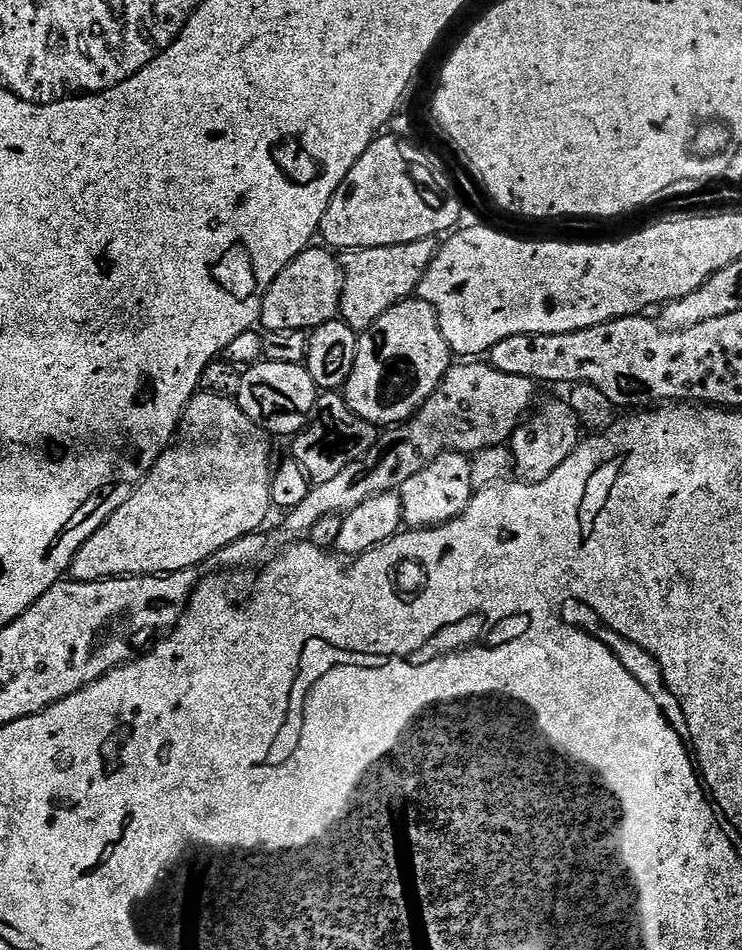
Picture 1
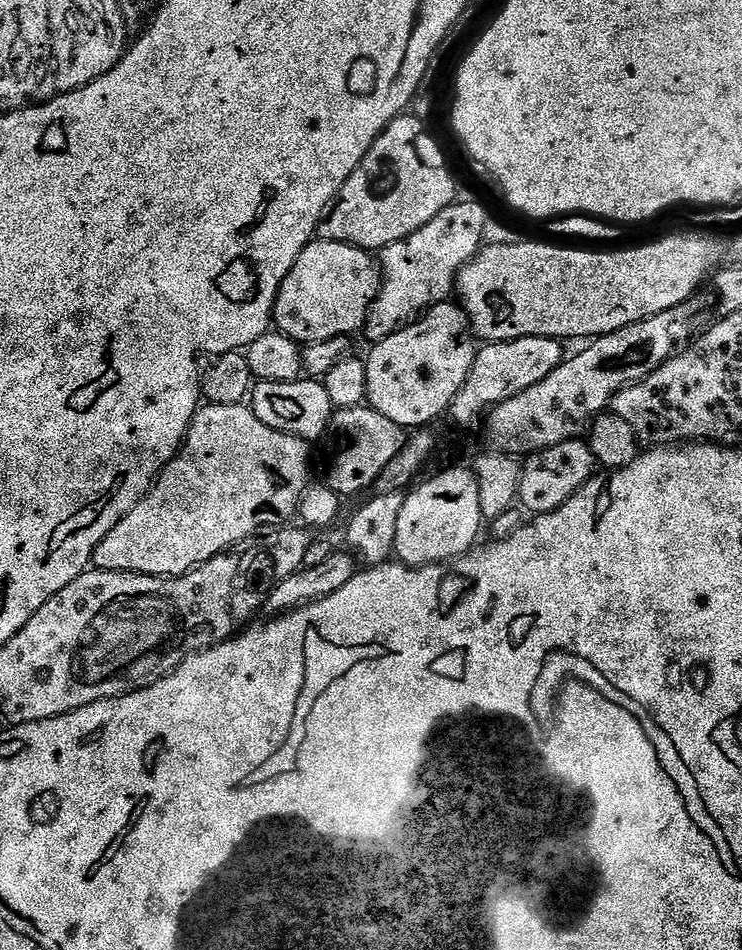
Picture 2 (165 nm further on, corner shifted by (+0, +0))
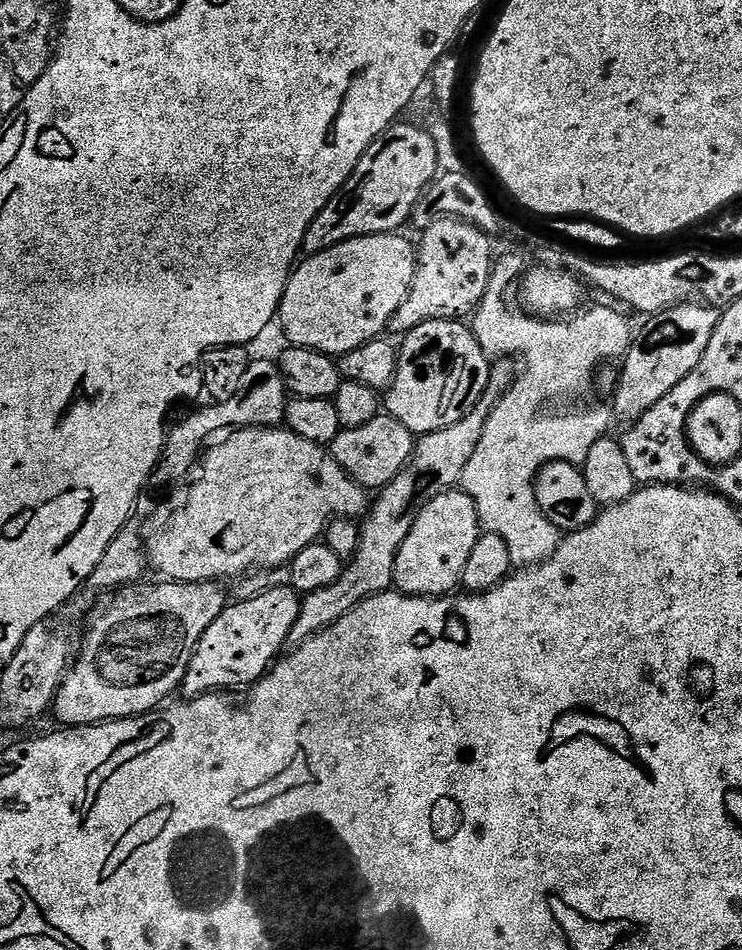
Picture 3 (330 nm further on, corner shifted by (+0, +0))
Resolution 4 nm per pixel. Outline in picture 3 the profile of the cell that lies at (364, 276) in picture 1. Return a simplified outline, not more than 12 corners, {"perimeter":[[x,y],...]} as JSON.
{"perimeter":[[447,216],[423,229],[412,289],[388,323],[463,321],[488,289],[494,240]]}

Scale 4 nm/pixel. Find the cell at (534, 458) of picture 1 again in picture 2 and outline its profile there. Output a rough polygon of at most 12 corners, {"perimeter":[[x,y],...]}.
{"perimeter":[[584,438],[533,452],[522,464],[519,503],[558,510],[593,479]]}

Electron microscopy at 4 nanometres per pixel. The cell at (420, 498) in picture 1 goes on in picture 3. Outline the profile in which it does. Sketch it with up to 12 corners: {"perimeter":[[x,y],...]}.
{"perimeter":[[462,490],[416,516],[394,566],[395,591],[461,587],[482,535]]}

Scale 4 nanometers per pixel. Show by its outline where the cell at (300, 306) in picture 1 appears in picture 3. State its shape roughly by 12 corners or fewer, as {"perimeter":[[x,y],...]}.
{"perimeter":[[396,232],[292,270],[278,328],[333,358],[388,332],[416,277]]}

